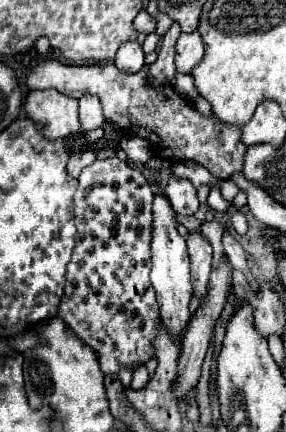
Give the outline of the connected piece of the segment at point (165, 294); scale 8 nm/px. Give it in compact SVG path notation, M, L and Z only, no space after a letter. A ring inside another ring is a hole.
M155 185L155 199L153 199L153 239L151 239L151 283L157 291L159 311L163 323L177 333L191 317L189 301L193 295L191 279L189 279L189 255L187 255L186 240L177 231L177 215L163 193L163 185Z

